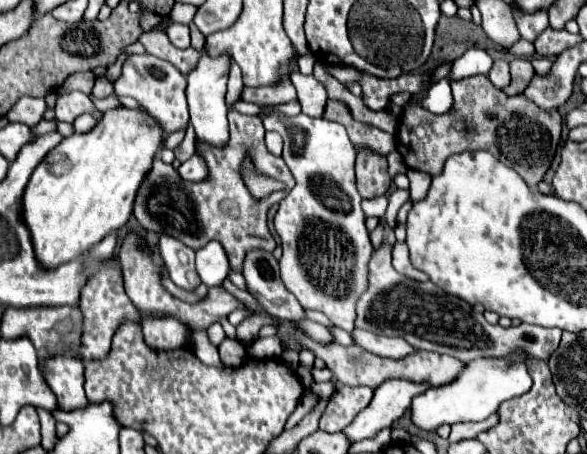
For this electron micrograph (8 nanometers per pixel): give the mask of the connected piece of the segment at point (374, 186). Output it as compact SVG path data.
M358 147L358 159L356 159L356 179L358 179L358 191L364 199L380 197L390 187L390 177L386 175L386 157L366 149Z

